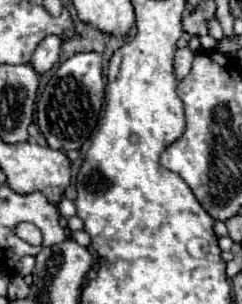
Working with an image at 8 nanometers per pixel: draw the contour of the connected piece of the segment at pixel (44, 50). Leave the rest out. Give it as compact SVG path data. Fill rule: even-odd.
M48 35L40 41L40 45L36 47L34 55L32 55L32 65L38 73L44 73L48 71L56 61L58 61L58 55L60 55L60 49L62 49L62 37L58 35Z

